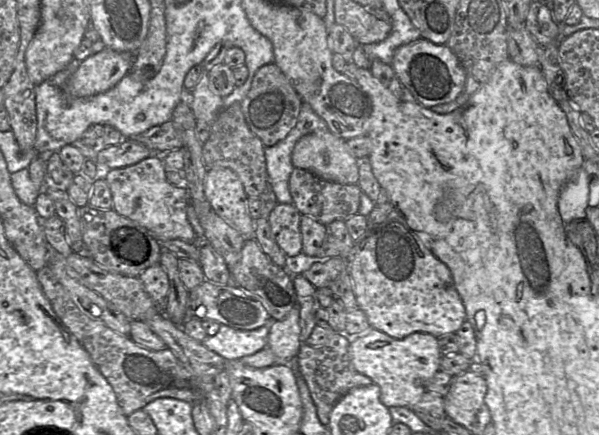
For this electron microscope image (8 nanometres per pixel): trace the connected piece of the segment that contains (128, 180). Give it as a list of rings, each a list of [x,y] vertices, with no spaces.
[[[152,155],[140,162],[121,168],[100,170],[112,198],[112,209],[145,228],[158,241],[180,239],[199,242],[187,217],[189,194],[184,186],[176,186],[166,179],[161,156]]]

